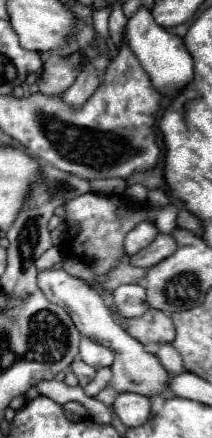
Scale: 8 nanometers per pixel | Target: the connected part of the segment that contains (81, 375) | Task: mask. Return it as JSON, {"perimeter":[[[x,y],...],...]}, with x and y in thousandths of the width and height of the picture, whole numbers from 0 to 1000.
{"perimeter":[[[358,820],[358,824],[340,829],[340,847],[349,847],[349,856],[368,861],[377,884],[406,884],[406,879],[443,865],[443,852],[453,852],[453,842],[425,838],[425,833],[406,833],[387,820]]]}

